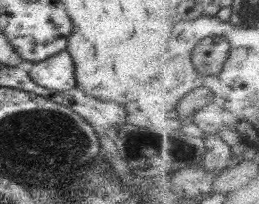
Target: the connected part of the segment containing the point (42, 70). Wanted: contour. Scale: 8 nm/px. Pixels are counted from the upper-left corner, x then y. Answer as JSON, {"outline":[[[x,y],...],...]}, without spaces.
{"outline":[[[66,50],[34,63],[29,76],[38,85],[56,91],[66,91],[77,87],[74,63],[70,53]]]}

